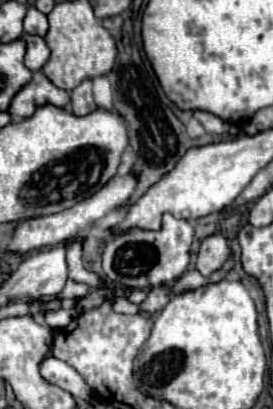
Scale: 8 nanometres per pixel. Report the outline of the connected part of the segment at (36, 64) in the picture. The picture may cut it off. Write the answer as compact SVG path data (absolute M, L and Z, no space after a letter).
M24 35L22 39L28 43L28 51L26 51L24 65L28 69L32 69L32 71L40 71L44 67L44 63L48 61L48 57L50 57L48 45L38 35Z

